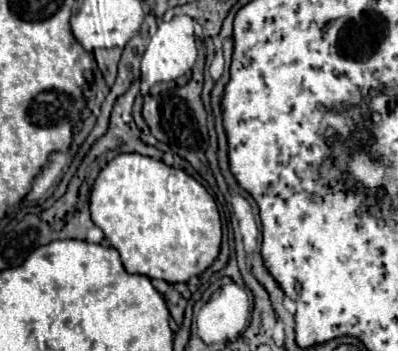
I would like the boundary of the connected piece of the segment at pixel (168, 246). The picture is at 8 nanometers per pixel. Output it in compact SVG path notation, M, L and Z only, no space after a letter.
M119 154L115 156L111 162L107 162L107 166L99 172L97 180L93 182L93 188L91 188L91 196L89 196L89 210L91 210L91 220L103 230L107 242L121 254L121 260L123 260L123 266L127 272L131 274L143 274L147 278L159 278L159 280L165 280L169 284L175 284L175 282L187 282L191 276L199 276L203 270L207 270L213 260L217 258L219 254L219 246L221 246L221 218L219 218L219 212L217 212L217 204L215 200L209 196L209 192L197 182L193 180L189 174L185 174L183 170L175 170L167 164L163 164L161 160L153 160L149 156L141 156L141 154Z

